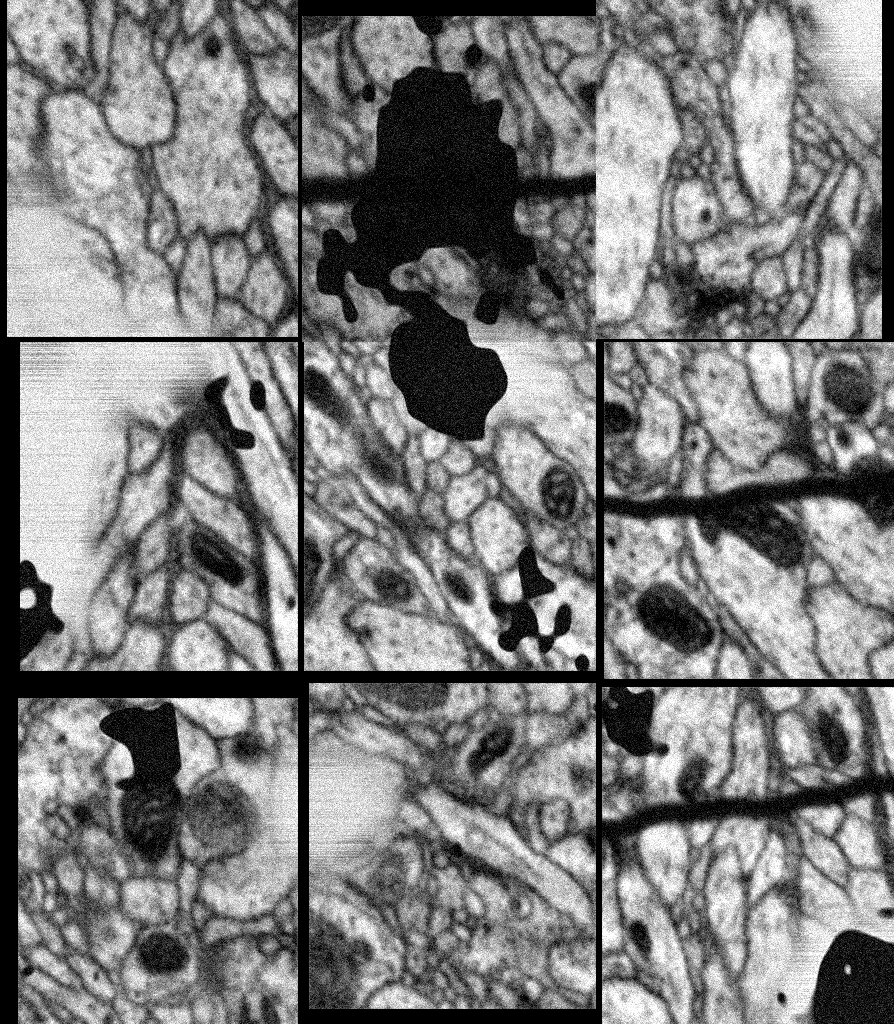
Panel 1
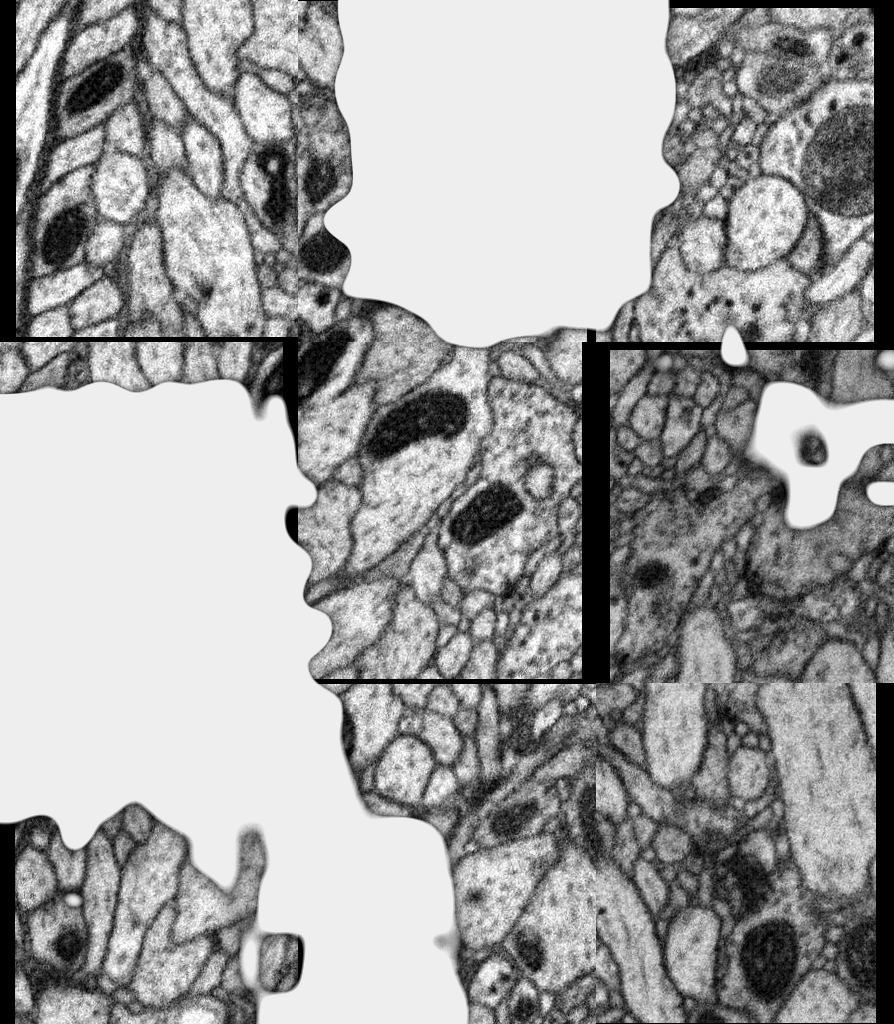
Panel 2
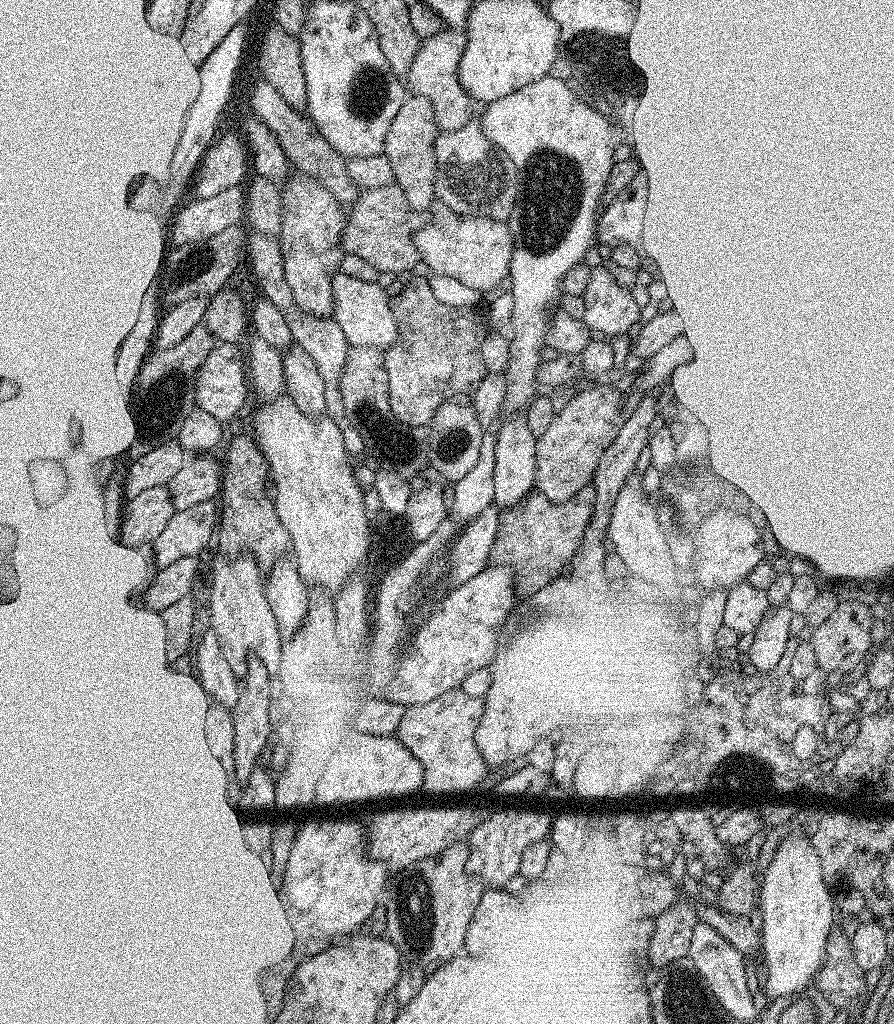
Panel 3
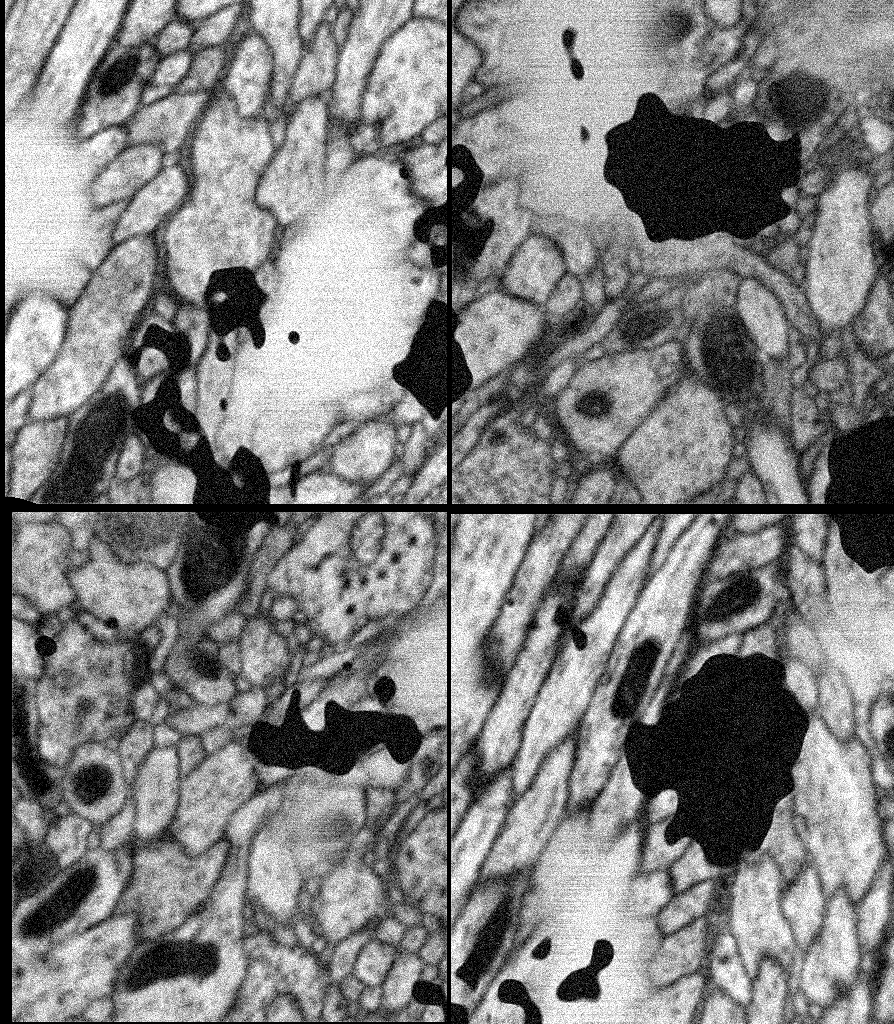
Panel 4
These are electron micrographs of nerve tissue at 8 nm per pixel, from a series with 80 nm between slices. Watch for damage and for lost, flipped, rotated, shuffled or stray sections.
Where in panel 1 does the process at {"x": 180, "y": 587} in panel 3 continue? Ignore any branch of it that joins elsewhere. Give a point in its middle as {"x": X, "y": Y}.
{"x": 825, "y": 855}

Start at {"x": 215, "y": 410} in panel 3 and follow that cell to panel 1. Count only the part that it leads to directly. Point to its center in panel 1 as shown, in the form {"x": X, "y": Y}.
{"x": 198, "y": 655}

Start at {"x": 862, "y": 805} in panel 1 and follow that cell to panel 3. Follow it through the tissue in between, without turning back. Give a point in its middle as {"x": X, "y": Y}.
{"x": 144, "y": 517}

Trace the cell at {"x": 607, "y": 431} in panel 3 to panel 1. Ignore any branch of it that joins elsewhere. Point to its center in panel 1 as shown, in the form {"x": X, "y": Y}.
{"x": 722, "y": 388}

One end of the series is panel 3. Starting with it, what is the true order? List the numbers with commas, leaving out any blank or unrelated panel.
3, 4, 2, 1

